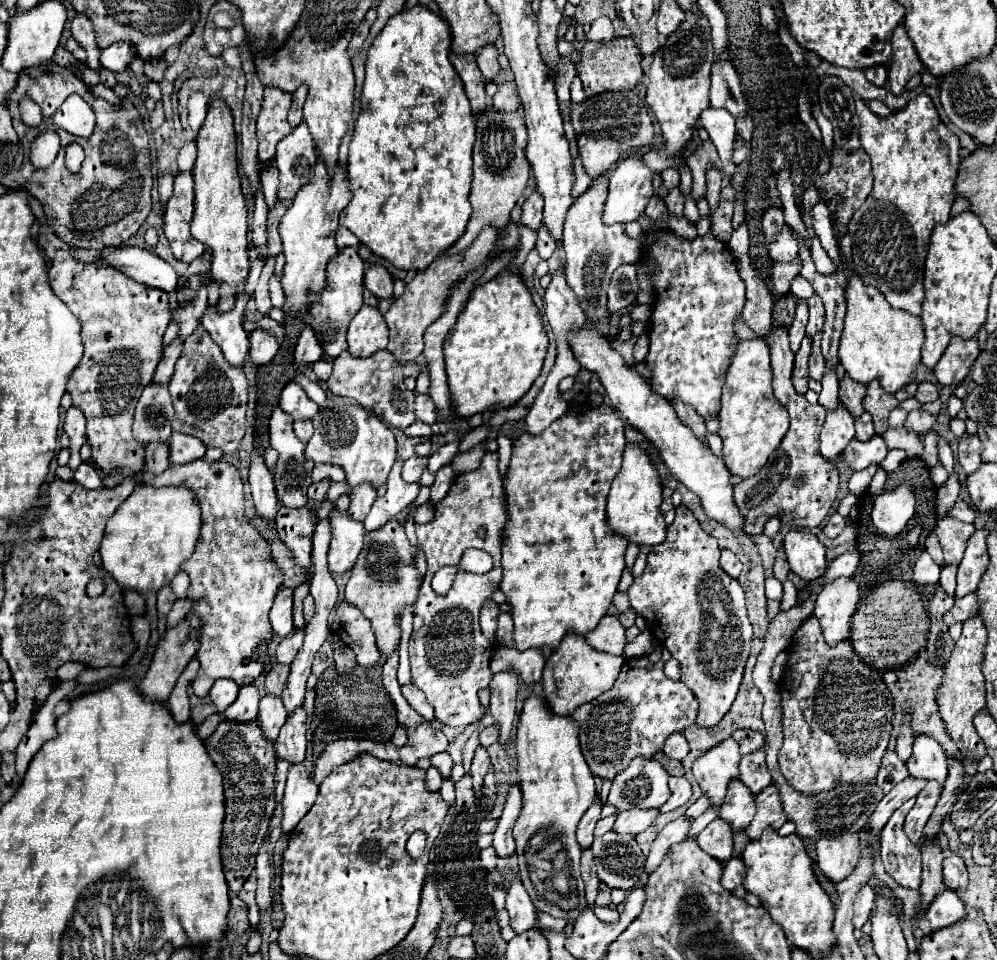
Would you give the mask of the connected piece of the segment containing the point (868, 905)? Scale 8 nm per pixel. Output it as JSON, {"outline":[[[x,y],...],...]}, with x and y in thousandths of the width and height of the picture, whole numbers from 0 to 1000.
{"outline":[[[865,922],[859,930],[857,936],[857,966],[865,968],[865,964],[873,957],[875,951],[875,924],[873,922]]]}

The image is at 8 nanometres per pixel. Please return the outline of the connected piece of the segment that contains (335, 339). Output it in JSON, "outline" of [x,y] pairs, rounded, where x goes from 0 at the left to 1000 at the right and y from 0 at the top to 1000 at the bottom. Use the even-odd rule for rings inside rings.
{"outline":[[[345,259],[337,268],[331,270],[327,278],[327,299],[321,307],[311,307],[309,326],[313,328],[313,343],[317,353],[321,353],[321,359],[327,370],[339,372],[343,366],[347,366],[347,345],[351,339],[351,332],[361,324],[363,316],[363,303],[365,303],[365,280],[367,274],[361,272],[357,259]]]}

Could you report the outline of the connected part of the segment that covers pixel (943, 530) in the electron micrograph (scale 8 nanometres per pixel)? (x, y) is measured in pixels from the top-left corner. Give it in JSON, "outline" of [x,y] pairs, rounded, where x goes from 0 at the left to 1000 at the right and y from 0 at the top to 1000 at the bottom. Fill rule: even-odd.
{"outline":[[[955,539],[941,541],[937,555],[941,557],[941,564],[945,568],[947,586],[949,589],[965,584],[965,578],[967,578],[967,572],[969,572],[969,564],[973,561],[973,557],[977,553],[979,553],[977,547],[967,547],[961,541],[955,541]]]}

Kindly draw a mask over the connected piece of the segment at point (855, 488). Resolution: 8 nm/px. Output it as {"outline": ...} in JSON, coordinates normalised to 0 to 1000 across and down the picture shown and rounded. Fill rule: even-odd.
{"outline":[[[875,482],[873,486],[869,486],[869,489],[865,489],[865,491],[859,491],[859,493],[853,497],[853,503],[851,503],[853,514],[857,514],[857,516],[867,514],[867,511],[873,507],[873,501],[875,501],[875,497],[879,495],[879,491],[881,491],[881,484],[879,484],[879,482]]]}

